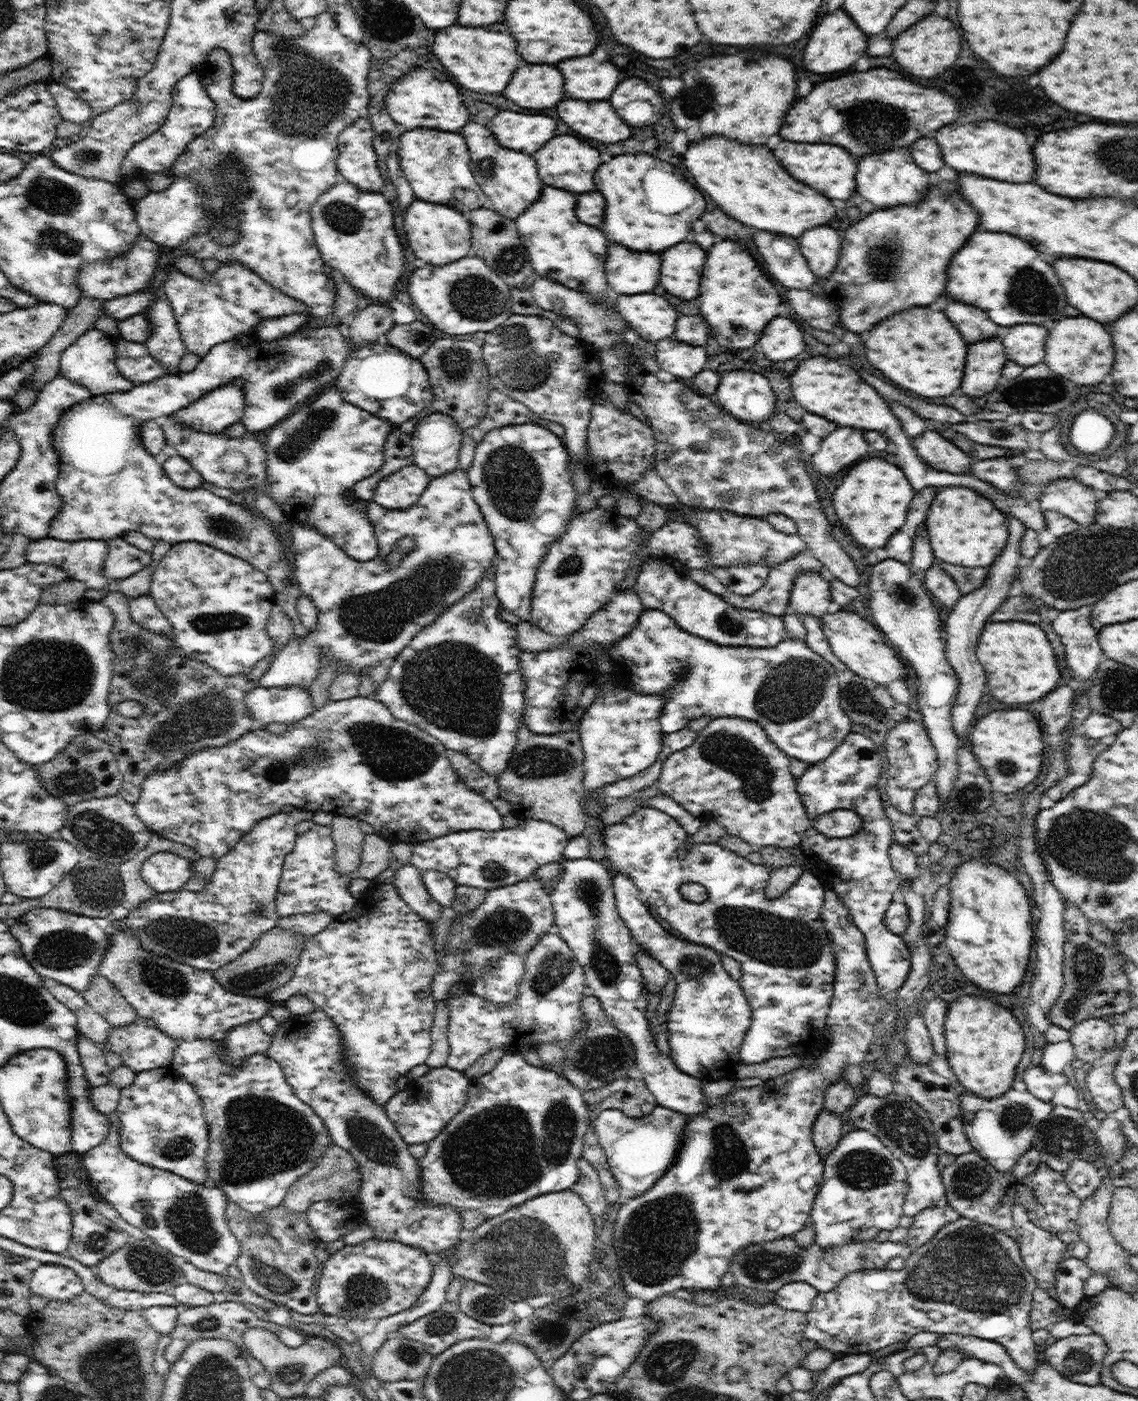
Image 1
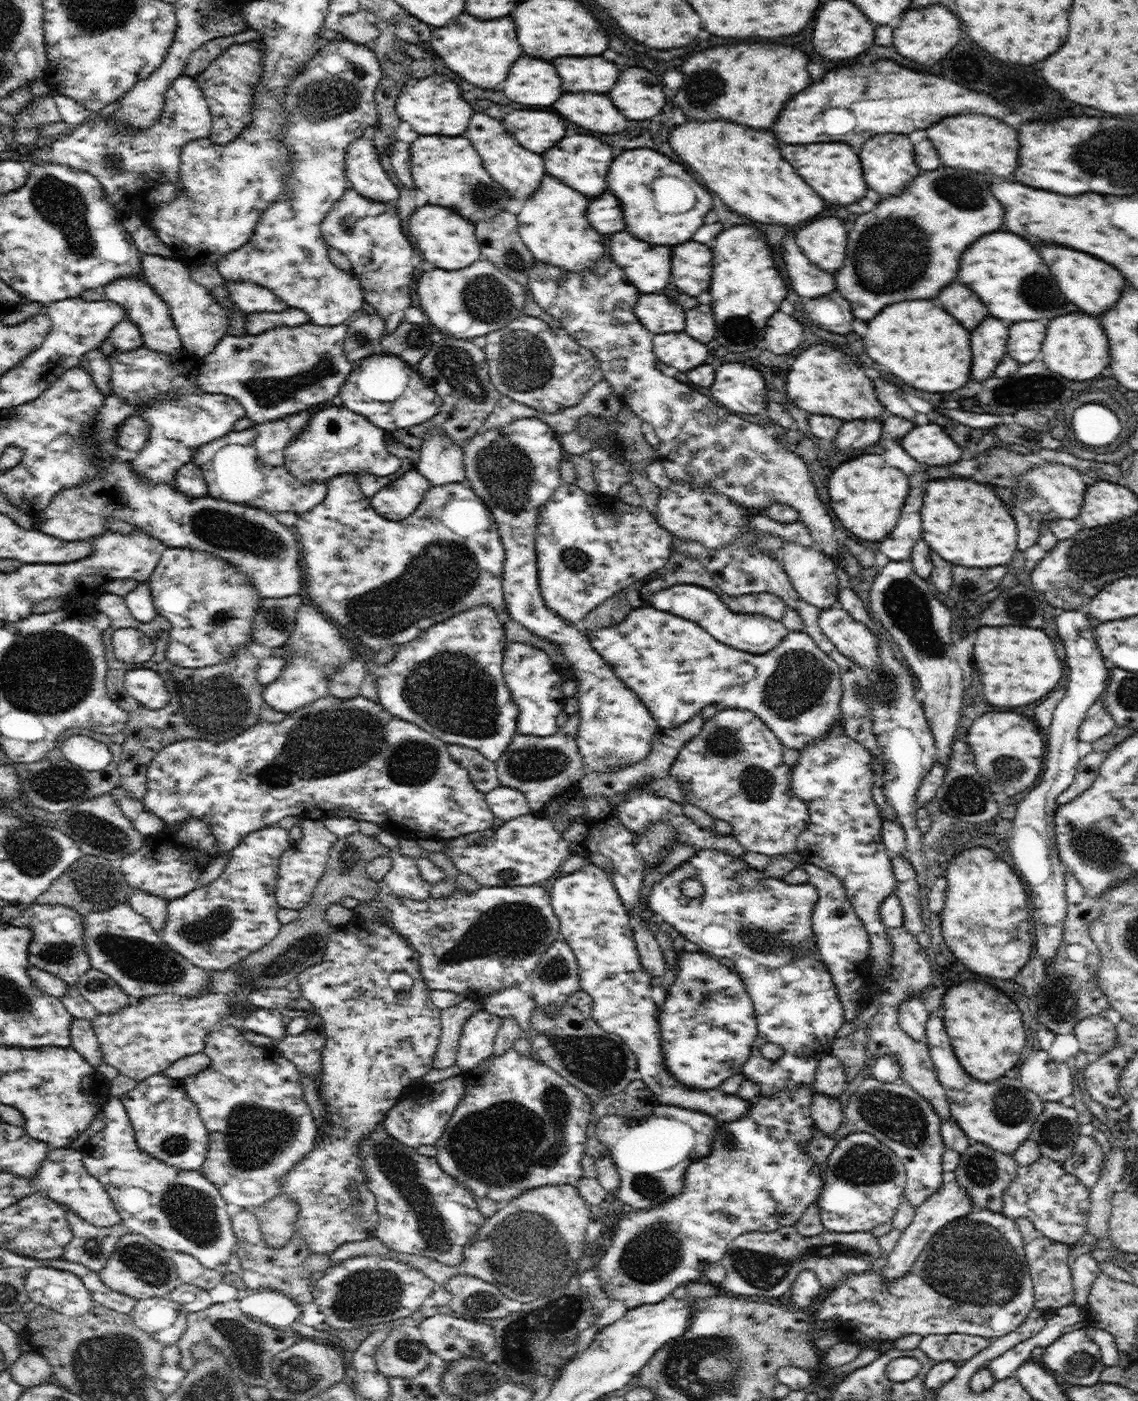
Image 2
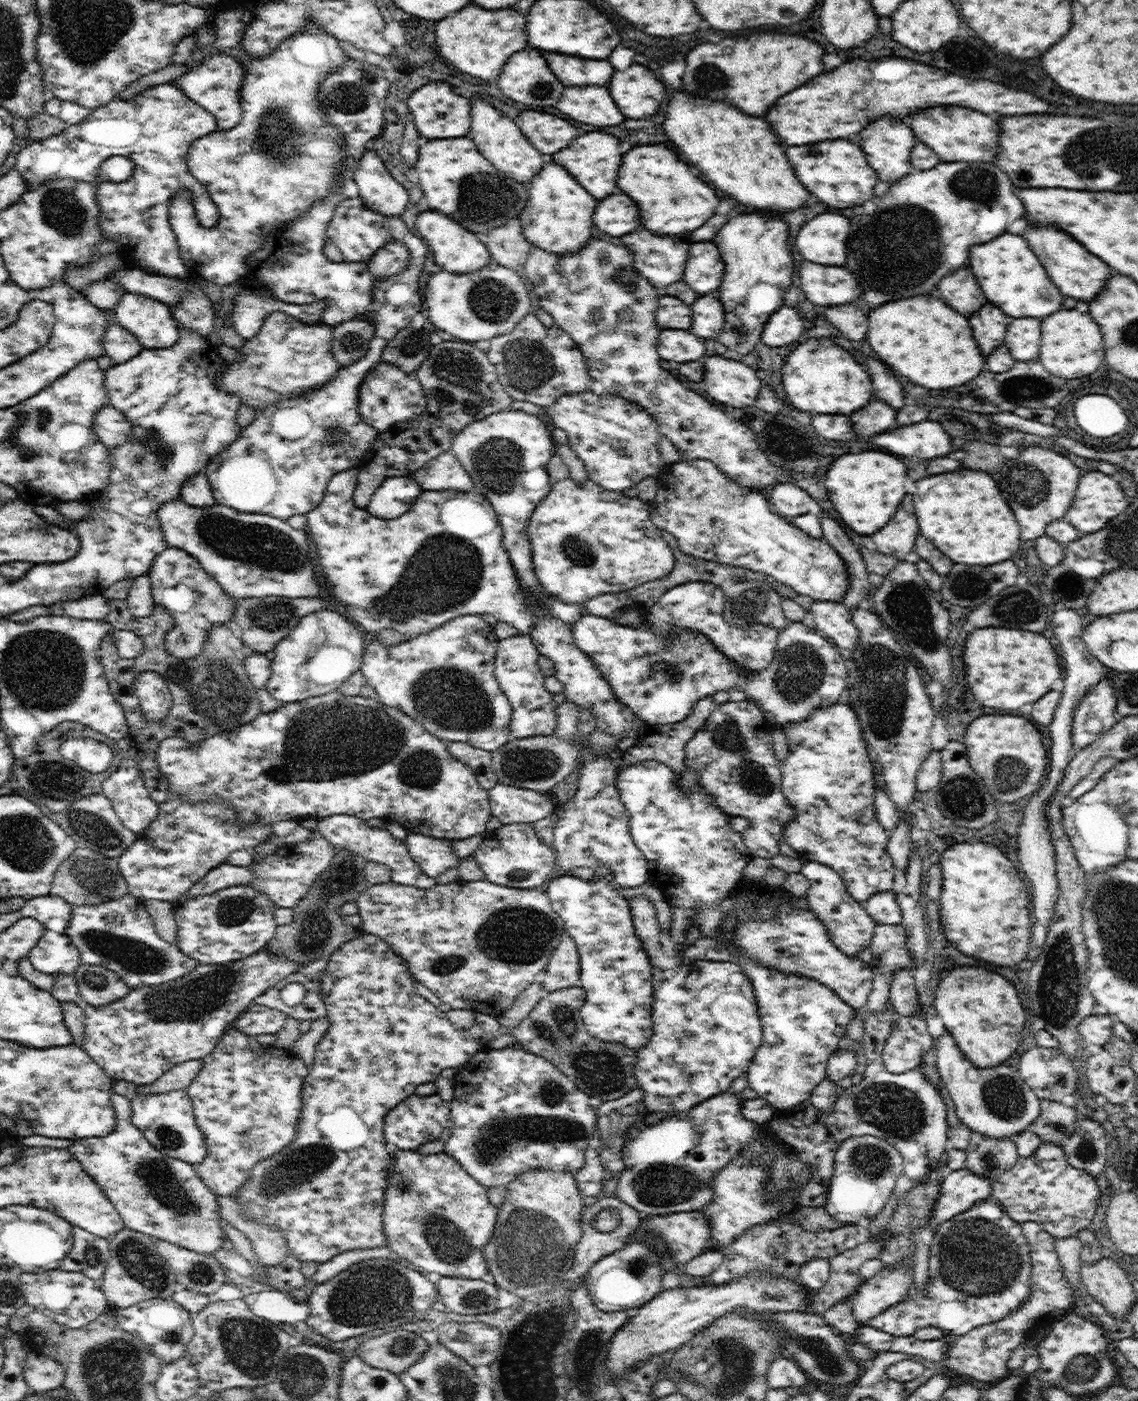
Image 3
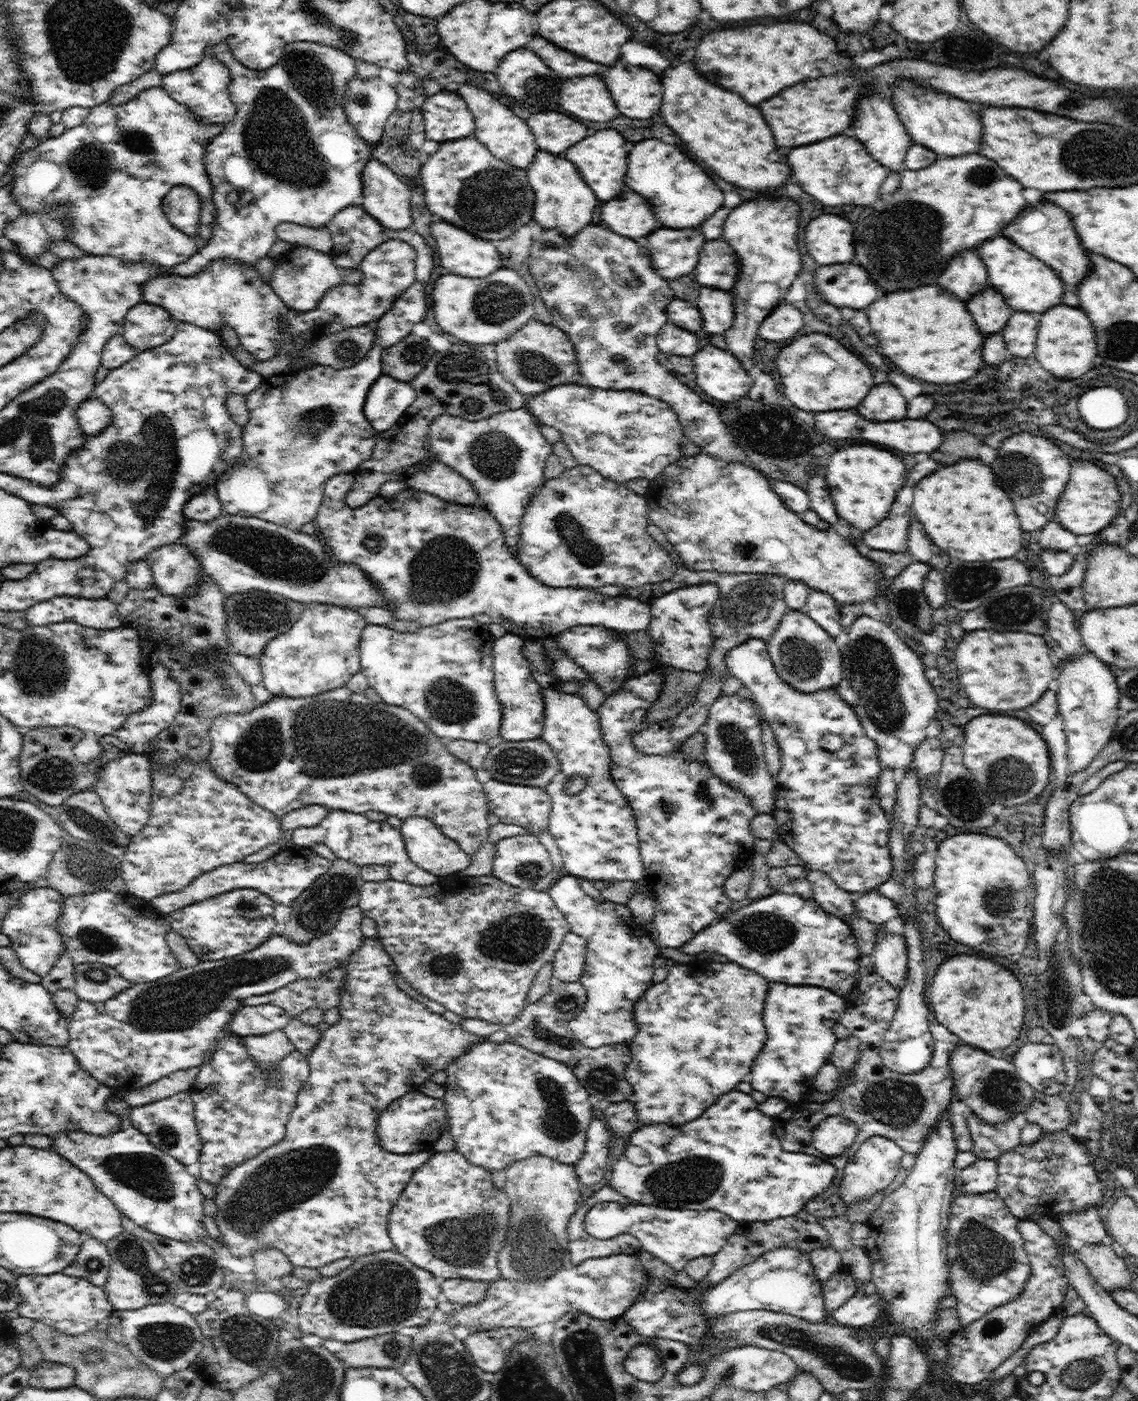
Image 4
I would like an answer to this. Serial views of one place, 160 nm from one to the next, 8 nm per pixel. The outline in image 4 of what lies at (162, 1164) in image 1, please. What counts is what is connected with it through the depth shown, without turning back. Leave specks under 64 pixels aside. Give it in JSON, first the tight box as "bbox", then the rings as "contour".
{"bbox":[129,1091,202,1165],"contour":[[[188,1091],[162,1098],[158,1102],[137,1106],[131,1109],[129,1115],[134,1128],[145,1134],[156,1148],[185,1165],[199,1161],[202,1141],[195,1123],[194,1101]]]}

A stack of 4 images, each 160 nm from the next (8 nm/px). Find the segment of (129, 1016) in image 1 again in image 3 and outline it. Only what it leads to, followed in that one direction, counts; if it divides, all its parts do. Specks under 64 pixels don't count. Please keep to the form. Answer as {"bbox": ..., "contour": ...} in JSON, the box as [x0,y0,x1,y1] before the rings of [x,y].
{"bbox":[73,963,132,1007],"contour":[[[80,963],[73,974],[79,986],[82,1002],[101,1007],[124,998],[132,988],[116,972],[105,965]]]}

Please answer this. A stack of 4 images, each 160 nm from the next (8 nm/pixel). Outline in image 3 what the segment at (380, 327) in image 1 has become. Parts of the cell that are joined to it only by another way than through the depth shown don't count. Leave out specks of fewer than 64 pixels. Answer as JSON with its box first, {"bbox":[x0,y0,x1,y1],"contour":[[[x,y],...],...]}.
{"bbox":[332,318,375,367],"contour":[[[354,318],[332,327],[332,356],[342,367],[359,361],[367,352],[375,333],[372,320]]]}

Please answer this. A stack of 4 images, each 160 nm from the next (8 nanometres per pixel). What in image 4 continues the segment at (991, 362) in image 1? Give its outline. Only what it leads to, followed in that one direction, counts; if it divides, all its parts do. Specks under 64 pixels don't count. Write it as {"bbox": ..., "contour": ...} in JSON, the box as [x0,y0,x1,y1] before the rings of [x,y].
{"bbox":[966,286,1014,336],"contour":[[[993,286],[982,288],[982,292],[972,296],[972,300],[966,306],[968,306],[968,312],[972,314],[974,322],[978,324],[980,332],[986,336],[1000,332],[1006,326],[1010,314],[1014,312],[1006,304],[1000,291]]]}

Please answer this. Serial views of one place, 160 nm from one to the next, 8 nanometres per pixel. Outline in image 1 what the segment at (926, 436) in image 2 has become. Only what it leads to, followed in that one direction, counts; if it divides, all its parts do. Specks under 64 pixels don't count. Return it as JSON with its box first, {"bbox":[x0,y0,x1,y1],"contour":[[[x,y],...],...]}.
{"bbox":[914,430,970,474],"contour":[[[926,430],[920,438],[916,438],[914,448],[926,464],[938,470],[948,470],[952,474],[970,472],[970,458],[962,450],[958,450],[958,446],[954,446],[950,440],[942,438],[934,430]]]}

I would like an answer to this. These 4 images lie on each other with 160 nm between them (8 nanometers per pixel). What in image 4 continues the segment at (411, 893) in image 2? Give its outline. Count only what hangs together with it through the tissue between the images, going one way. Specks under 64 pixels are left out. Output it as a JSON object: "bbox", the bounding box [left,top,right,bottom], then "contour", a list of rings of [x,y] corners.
{"bbox":[293,810,441,886],"contour":[[[345,810],[330,811],[318,826],[293,830],[293,841],[299,847],[325,844],[334,852],[337,858],[348,860],[360,867],[366,865],[388,867],[391,880],[408,882],[415,886],[430,886],[441,880],[412,862],[405,847],[403,834],[399,828],[392,827],[387,821],[370,821],[363,814]]]}

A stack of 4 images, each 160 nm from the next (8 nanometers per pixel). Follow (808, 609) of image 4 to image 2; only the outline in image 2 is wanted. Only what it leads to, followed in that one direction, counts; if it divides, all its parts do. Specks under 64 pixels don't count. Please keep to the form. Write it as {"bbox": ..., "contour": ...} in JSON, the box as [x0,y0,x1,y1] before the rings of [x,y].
{"bbox":[819,605,881,672],"contour":[[[839,605],[822,609],[819,625],[844,656],[872,672],[881,669],[875,633],[854,619],[847,610]]]}

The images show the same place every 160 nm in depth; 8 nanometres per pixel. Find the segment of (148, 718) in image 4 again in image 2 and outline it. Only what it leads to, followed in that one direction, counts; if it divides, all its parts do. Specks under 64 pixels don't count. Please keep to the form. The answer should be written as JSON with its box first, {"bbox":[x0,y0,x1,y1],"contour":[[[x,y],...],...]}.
{"bbox":[124,666,169,710],"contour":[[[134,666],[134,670],[125,675],[124,683],[129,694],[150,710],[164,708],[169,703],[168,689],[154,670]]]}

